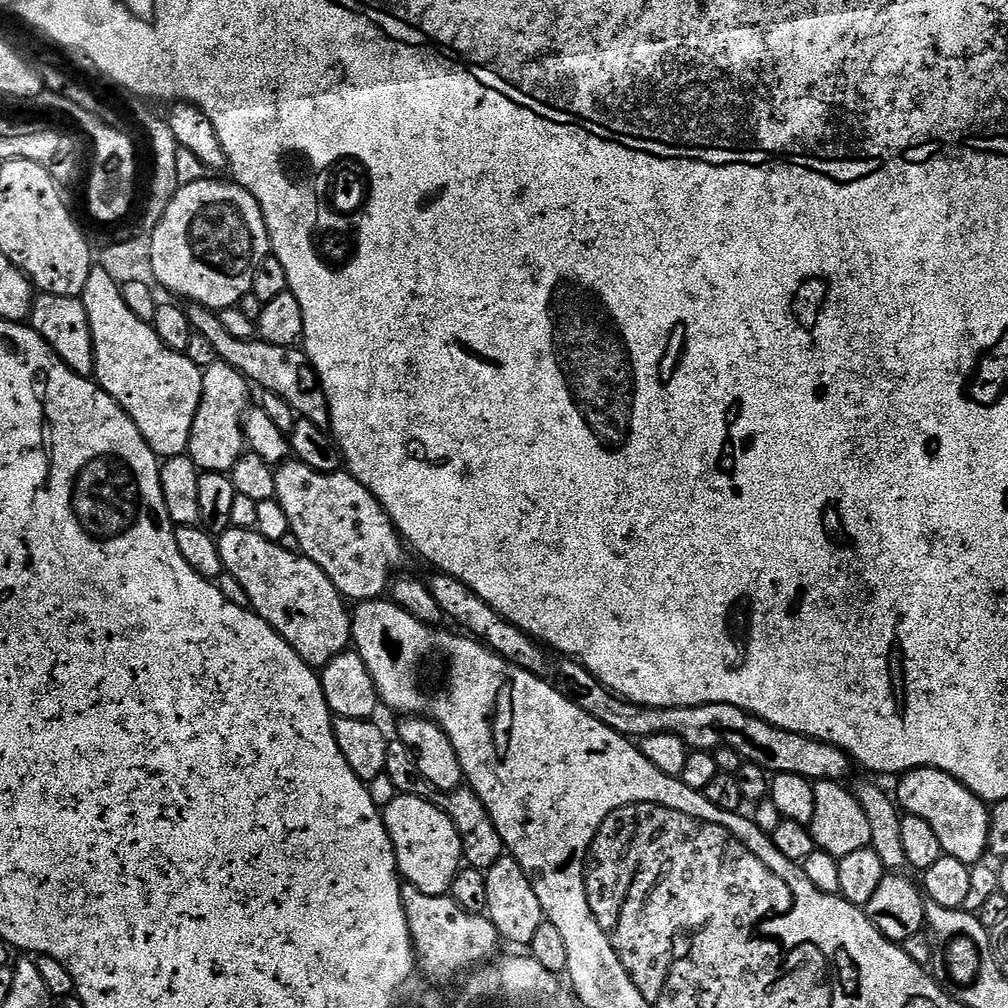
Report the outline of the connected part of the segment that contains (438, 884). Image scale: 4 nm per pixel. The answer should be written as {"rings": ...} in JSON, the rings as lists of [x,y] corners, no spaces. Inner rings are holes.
{"rings":[[[398,794],[389,805],[384,807],[382,815],[384,817],[384,825],[388,831],[388,837],[392,843],[392,849],[396,855],[396,867],[399,875],[407,883],[413,884],[418,890],[422,890],[422,894],[442,896],[451,893],[454,878],[464,864],[462,838],[458,834],[454,822],[450,822],[448,815],[431,799],[424,799],[428,798],[420,794]]]}

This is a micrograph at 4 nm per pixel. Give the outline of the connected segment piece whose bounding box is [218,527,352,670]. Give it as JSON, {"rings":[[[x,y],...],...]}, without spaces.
{"rings":[[[230,527],[219,533],[218,543],[224,571],[238,578],[251,611],[258,613],[313,669],[323,669],[352,644],[352,617],[345,597],[307,556],[291,547],[283,548],[283,543],[267,540],[250,528]]]}

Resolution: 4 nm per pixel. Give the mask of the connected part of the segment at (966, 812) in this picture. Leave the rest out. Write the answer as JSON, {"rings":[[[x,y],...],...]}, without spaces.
{"rings":[[[915,768],[913,772],[905,772],[899,777],[900,785],[894,788],[894,799],[907,815],[922,818],[922,822],[928,823],[934,829],[934,835],[942,846],[944,855],[950,858],[958,858],[958,862],[969,866],[979,864],[985,859],[988,852],[988,817],[990,808],[985,801],[977,798],[962,782],[955,780],[950,774],[946,774],[937,768]]]}

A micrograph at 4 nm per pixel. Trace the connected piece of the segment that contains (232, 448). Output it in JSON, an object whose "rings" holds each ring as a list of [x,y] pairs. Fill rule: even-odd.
{"rings":[[[219,362],[203,369],[202,398],[190,434],[187,455],[192,457],[201,472],[231,473],[238,458],[246,451],[244,442],[244,414],[250,407],[249,381],[238,370]]]}

